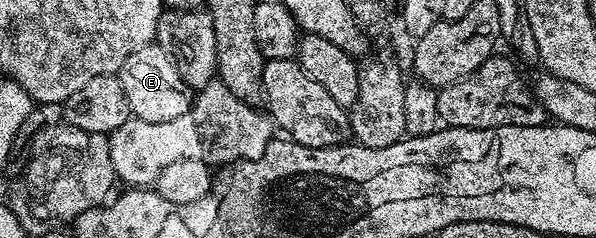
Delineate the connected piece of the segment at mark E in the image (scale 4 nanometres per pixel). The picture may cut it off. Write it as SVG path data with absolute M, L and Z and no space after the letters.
M158 43L138 47L134 55L122 63L118 74L122 91L126 95L128 112L135 120L146 123L170 123L182 115L194 104L194 93L179 74L178 67L171 56Z

